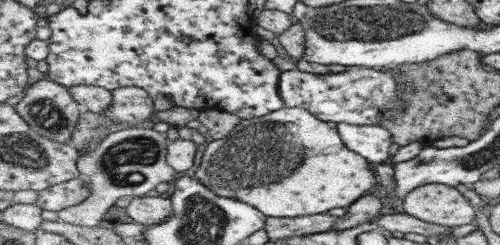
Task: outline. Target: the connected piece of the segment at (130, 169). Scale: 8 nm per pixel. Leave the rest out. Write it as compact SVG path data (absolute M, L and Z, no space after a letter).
M150 125L134 126L108 135L94 151L80 156L77 161L82 176L90 181L90 197L57 212L58 219L68 225L98 227L106 211L110 211L120 197L139 198L154 191L160 183L174 183L180 173L167 162L169 144L166 134L154 131Z

